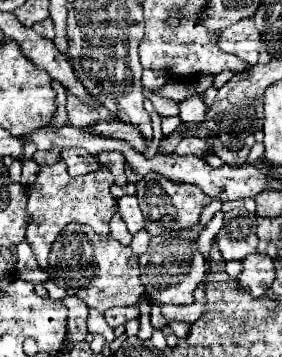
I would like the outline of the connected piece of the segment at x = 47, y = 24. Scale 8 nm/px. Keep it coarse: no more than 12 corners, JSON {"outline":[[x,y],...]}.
{"outline":[[50,18],[32,26],[36,34],[48,40],[54,38],[54,24]]}

